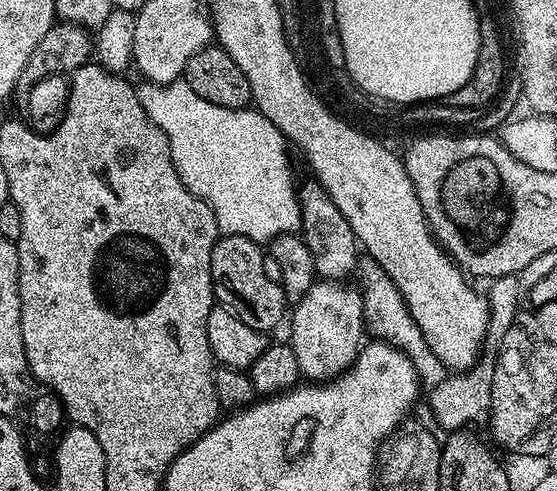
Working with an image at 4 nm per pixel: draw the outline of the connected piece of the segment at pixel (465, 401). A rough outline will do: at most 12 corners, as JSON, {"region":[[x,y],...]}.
{"region":[[520,277],[486,289],[488,334],[471,369],[431,386],[444,431],[488,416],[495,355],[520,309]]}

